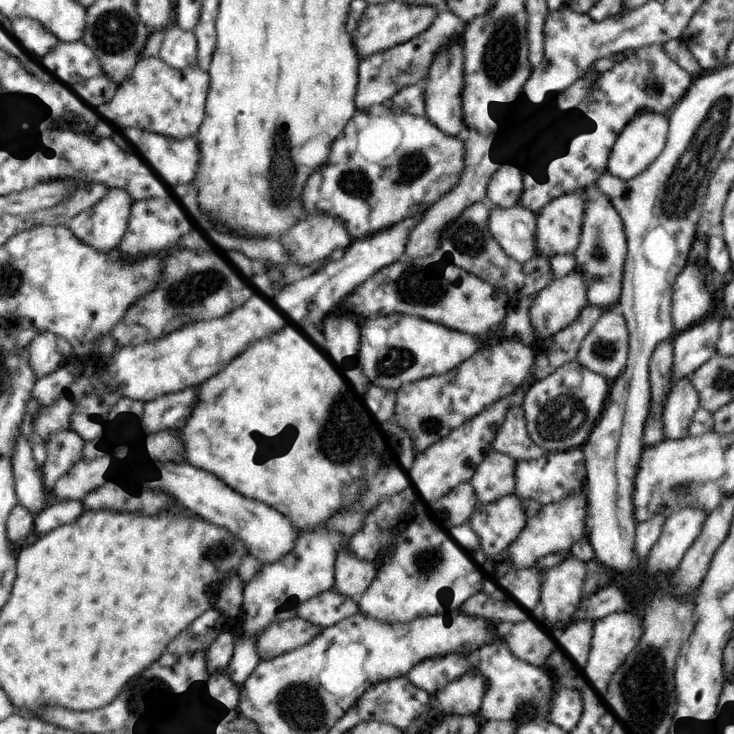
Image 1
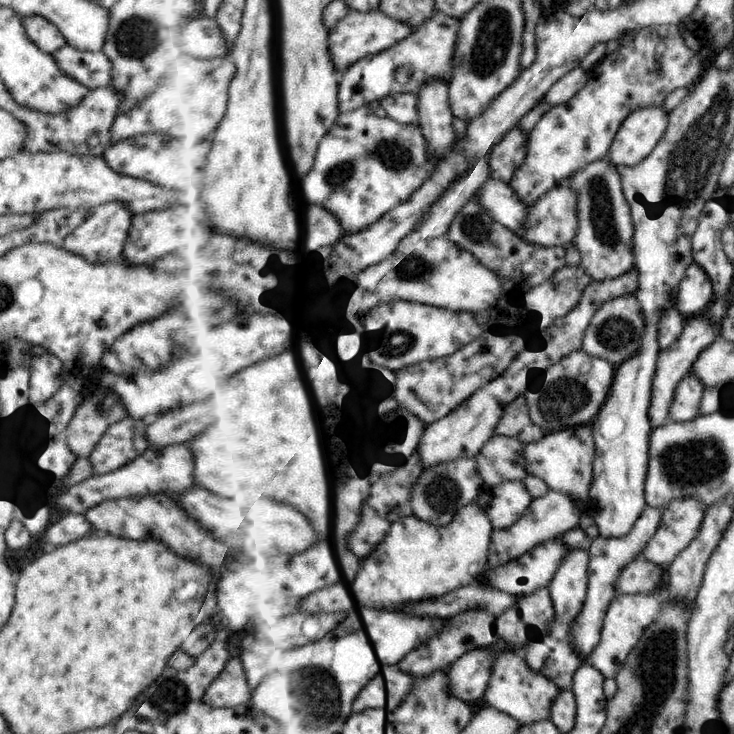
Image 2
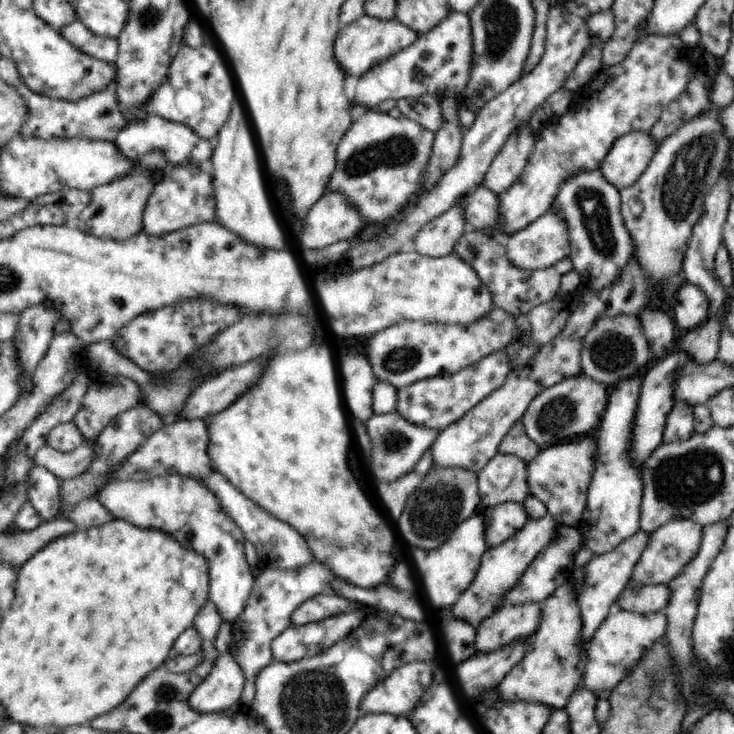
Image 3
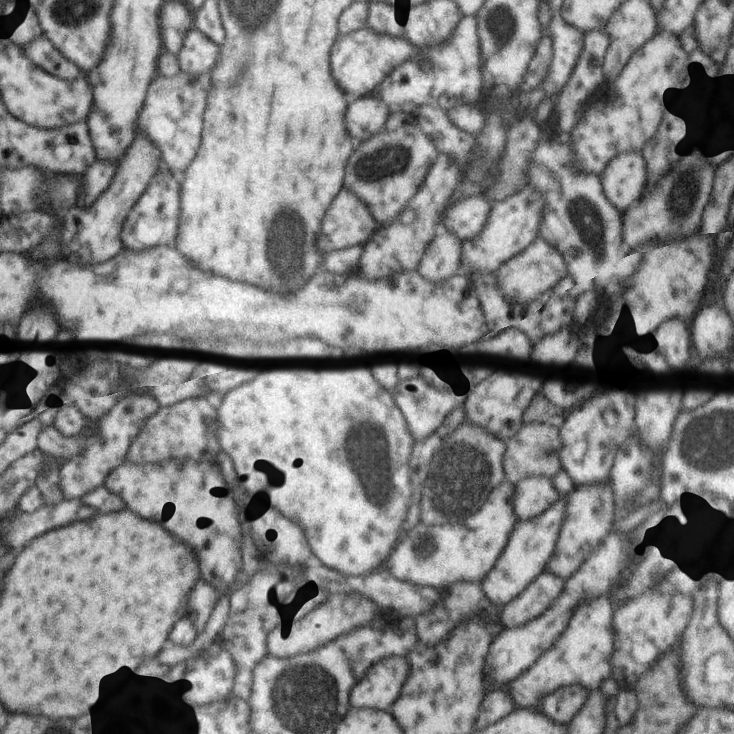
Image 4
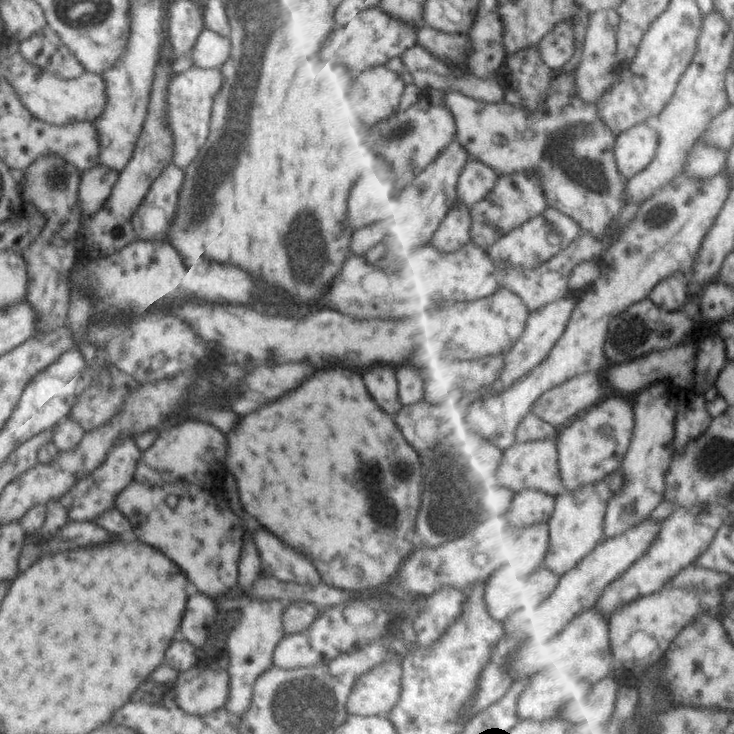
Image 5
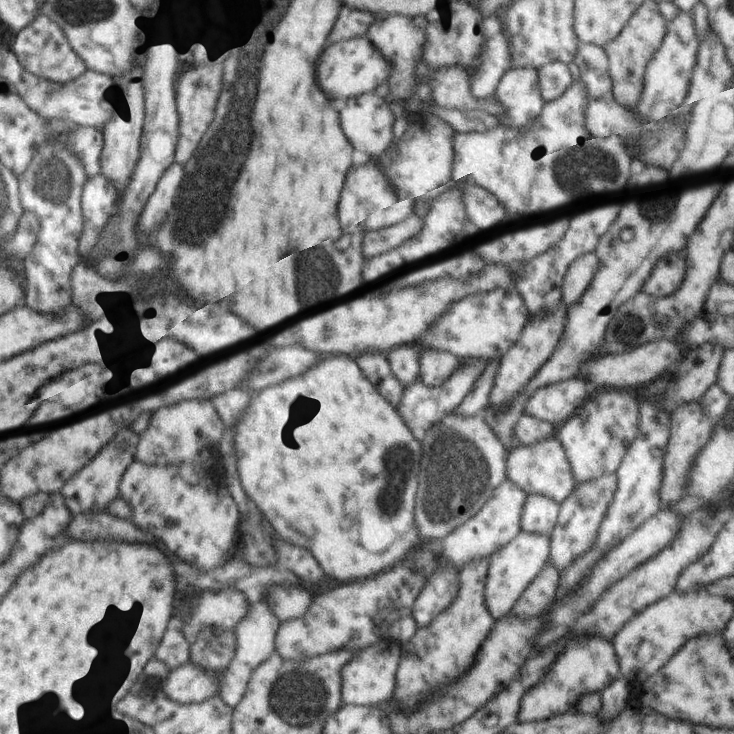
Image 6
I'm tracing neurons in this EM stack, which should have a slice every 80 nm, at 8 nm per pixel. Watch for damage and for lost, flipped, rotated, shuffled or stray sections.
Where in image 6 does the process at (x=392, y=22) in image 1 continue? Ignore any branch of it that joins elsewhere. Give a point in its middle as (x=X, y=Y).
(x=345, y=69)

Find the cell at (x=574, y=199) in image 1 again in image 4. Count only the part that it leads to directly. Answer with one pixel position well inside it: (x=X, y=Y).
(x=538, y=270)

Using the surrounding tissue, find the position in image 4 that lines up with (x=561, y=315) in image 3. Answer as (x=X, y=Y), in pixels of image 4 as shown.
(x=575, y=337)

